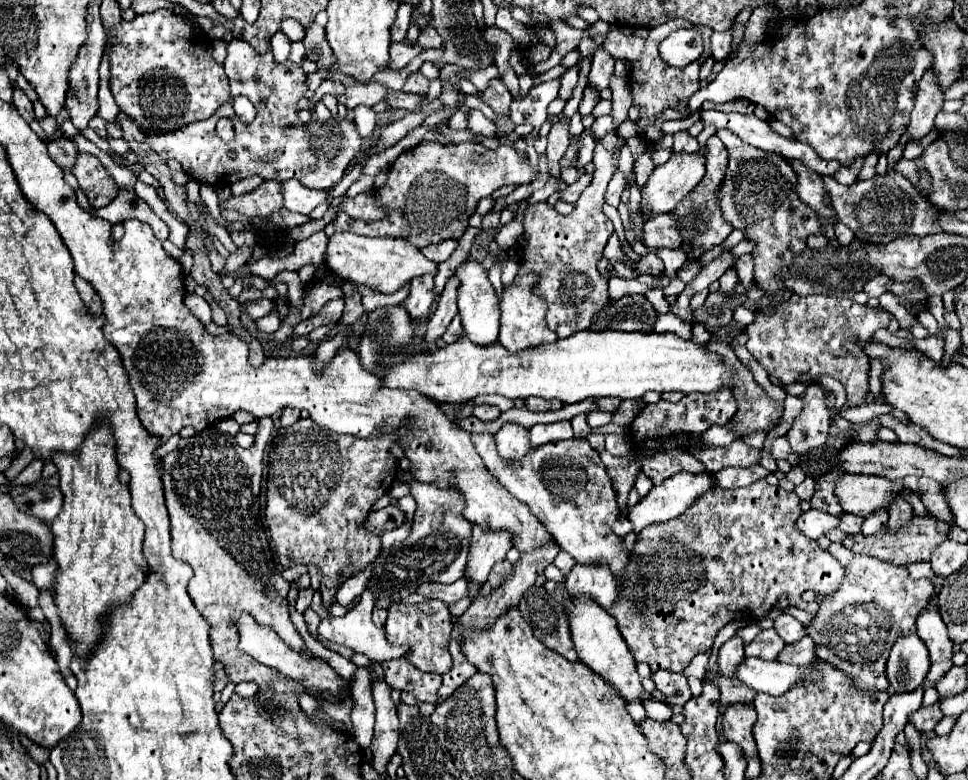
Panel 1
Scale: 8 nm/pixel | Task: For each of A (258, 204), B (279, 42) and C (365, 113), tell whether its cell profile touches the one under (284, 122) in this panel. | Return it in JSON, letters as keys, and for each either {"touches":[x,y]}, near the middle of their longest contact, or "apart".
{"A":{"touches":[272,179]},"B":{"touches":[275,59]},"C":{"touches":[356,128]}}

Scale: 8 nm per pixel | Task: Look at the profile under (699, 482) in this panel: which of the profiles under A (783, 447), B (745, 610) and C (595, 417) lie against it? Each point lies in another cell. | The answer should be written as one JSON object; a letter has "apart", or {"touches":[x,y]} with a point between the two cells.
{"A":"apart","B":{"touches":[679,515]},"C":"apart"}

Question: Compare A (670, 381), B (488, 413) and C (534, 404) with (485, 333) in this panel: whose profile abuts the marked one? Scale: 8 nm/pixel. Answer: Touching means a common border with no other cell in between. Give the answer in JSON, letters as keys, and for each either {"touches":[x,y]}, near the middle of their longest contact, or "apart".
{"A":{"touches":[478,344]},"B":"apart","C":"apart"}

